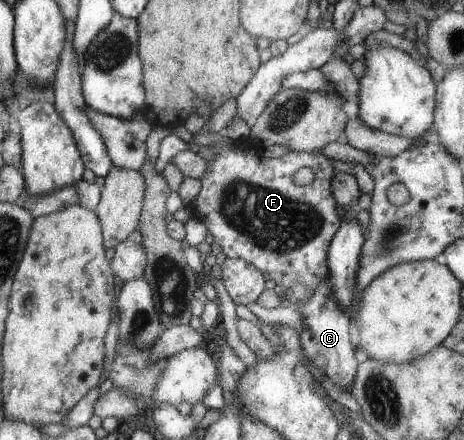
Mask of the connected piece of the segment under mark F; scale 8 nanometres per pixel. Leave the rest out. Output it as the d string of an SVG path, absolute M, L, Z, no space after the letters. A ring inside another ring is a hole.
M233 142L229 148L214 148L215 157L206 162L203 176L199 180L201 189L190 203L193 218L205 225L206 231L213 236L215 244L221 248L226 258L251 263L264 276L264 280L273 280L275 285L282 286L281 295L290 307L297 307L312 295L312 291L324 282L328 274L326 252L340 225L335 211L336 202L330 190L337 172L329 159L320 152L287 151L279 158L265 159L246 152ZM303 166L311 168L313 180L304 186L295 185L291 175Z

